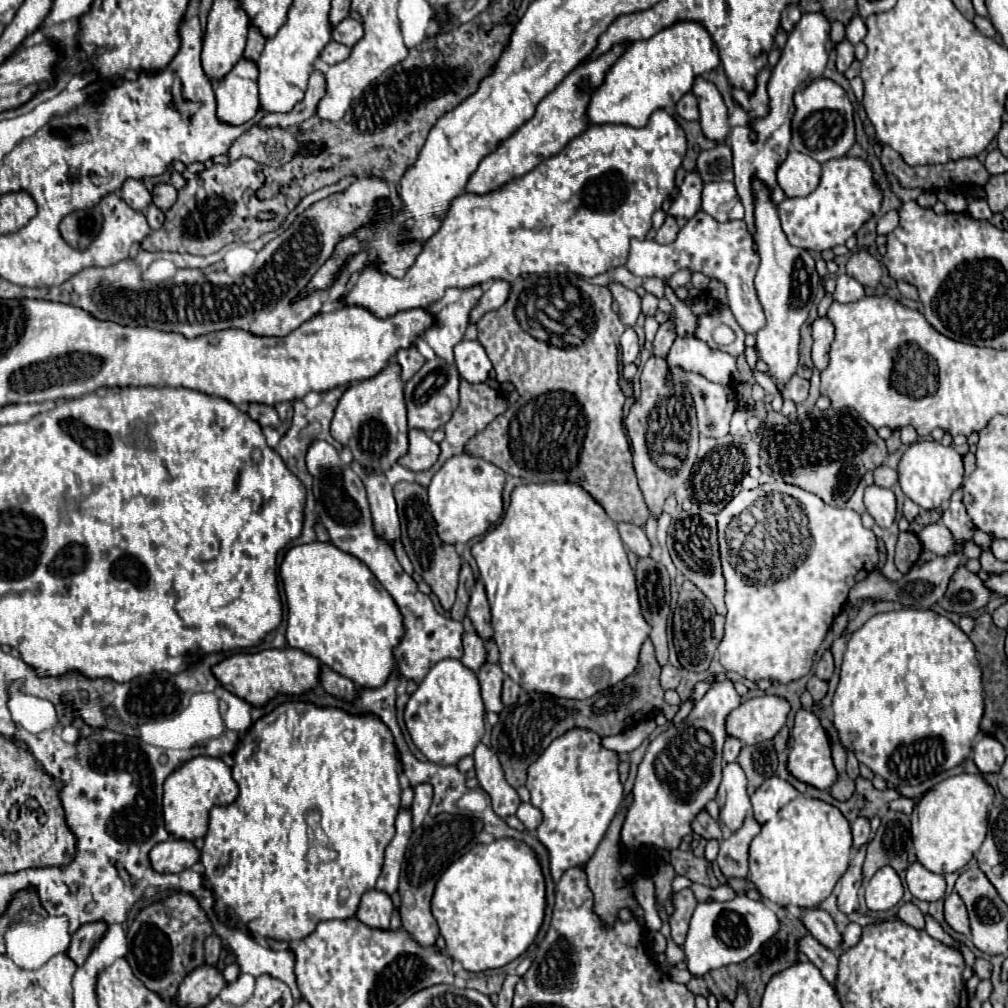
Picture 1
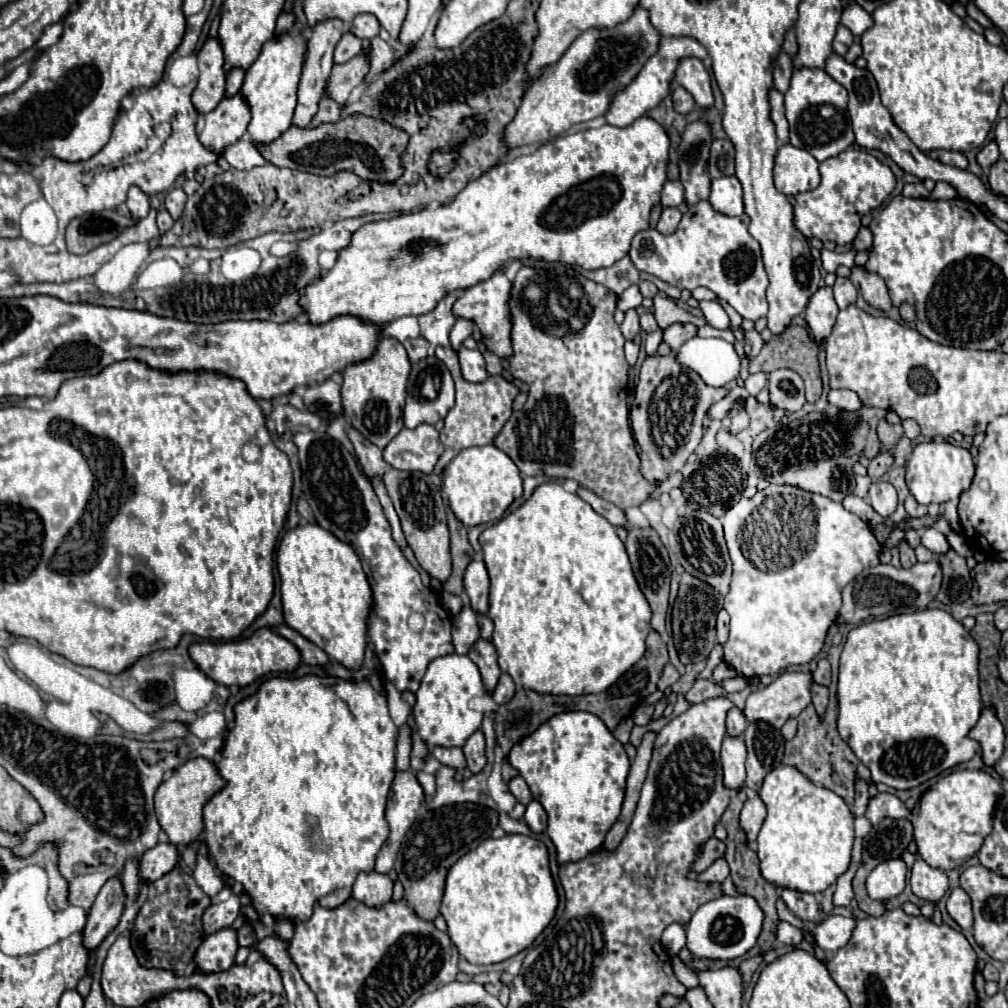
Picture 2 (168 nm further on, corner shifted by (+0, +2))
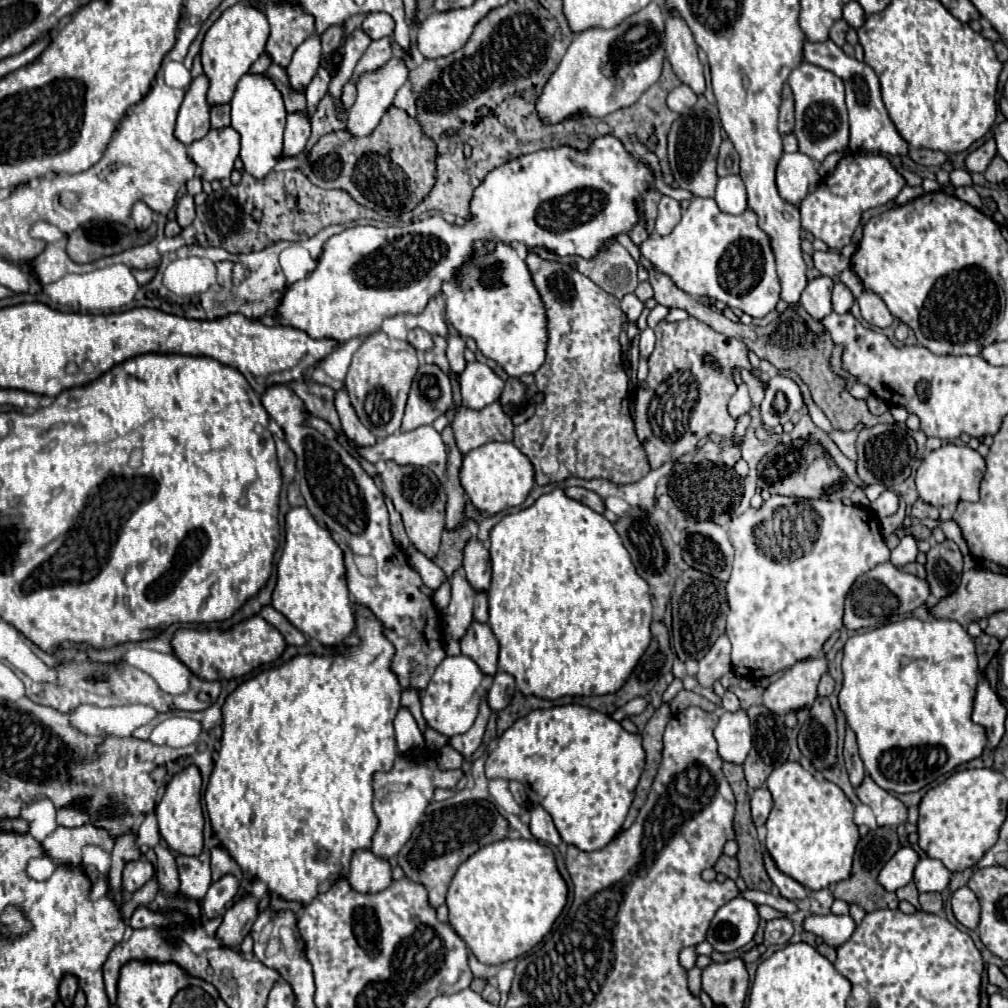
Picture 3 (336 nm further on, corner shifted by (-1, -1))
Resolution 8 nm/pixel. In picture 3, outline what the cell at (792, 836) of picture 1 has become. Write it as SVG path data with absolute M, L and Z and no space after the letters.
M785 762L767 778L773 810L767 818L765 848L777 868L807 890L829 888L851 874L859 832L853 822L853 804L833 782L819 782L799 762Z

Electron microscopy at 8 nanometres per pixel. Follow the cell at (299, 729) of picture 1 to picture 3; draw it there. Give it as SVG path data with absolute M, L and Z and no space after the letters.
M363 608L363 614L357 614L357 634L361 642L347 650L347 654L341 656L297 656L291 662L263 670L261 674L245 680L227 700L223 706L223 736L221 736L221 750L217 752L215 768L209 778L207 790L205 790L205 806L211 820L211 826L221 842L221 846L229 852L229 856L241 866L243 872L249 872L255 880L267 884L267 892L275 894L283 900L295 900L307 906L319 892L327 892L331 884L339 878L345 878L349 874L351 856L357 850L371 850L371 840L377 828L375 812L373 812L373 774L377 770L391 770L395 756L397 756L397 744L395 744L395 732L393 732L393 718L399 710L399 698L401 698L401 686L391 672L391 658L395 654L393 644L383 636L381 622Z

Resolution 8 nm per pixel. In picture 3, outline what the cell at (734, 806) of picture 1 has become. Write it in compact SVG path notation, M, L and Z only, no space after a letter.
M745 710L735 714L723 712L715 728L715 740L719 744L719 756L731 764L743 764L751 750L751 728Z

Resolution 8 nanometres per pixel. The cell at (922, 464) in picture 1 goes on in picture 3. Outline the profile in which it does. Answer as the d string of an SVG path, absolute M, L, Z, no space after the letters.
M945 444L933 452L929 452L915 474L915 486L919 492L919 500L931 506L947 506L957 504L961 500L975 502L979 500L979 482L985 474L985 460L969 446Z

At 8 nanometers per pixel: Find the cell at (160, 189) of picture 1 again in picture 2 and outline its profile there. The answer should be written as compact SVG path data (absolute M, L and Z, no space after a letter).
M174 189L174 191L168 193L168 197L166 197L166 209L172 215L172 219L180 219L182 217L186 199L188 197L186 197L186 193L182 189Z

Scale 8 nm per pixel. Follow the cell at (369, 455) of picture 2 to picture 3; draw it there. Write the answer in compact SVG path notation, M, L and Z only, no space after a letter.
M345 390L335 394L335 408L339 412L339 418L341 418L341 424L343 424L343 432L349 436L349 440L359 444L361 448L375 444L375 436L359 422L359 418L357 418L357 414L355 414Z

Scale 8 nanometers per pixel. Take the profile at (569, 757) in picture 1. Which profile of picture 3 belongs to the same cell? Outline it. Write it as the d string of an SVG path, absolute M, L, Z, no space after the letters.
M569 704L569 706L555 706L555 708L549 708L549 710L533 710L533 712L527 714L525 718L519 718L519 720L499 738L497 748L489 754L489 758L487 758L487 762L485 762L485 774L487 774L487 778L521 780L523 786L525 786L525 792L527 792L529 800L531 800L533 804L543 806L543 808L551 814L551 818L553 818L557 830L559 830L563 842L565 842L565 844L571 844L571 846L575 846L575 848L579 848L579 850L583 850L583 852L591 852L591 850L603 848L605 844L609 844L609 842L619 834L621 824L623 824L623 820L625 820L625 816L627 816L627 812L629 812L629 806L631 806L631 802L633 802L635 786L637 786L637 782L639 782L643 764L645 764L645 752L643 752L643 748L641 748L641 736L639 736L639 734L629 734L627 730L623 730L623 726L621 726L619 722L615 722L613 718L609 718L609 716L605 716L605 714L601 714L601 712L589 710L589 708L579 706L579 704Z

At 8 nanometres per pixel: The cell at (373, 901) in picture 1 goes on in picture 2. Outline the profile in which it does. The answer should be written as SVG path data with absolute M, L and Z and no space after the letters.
M362 871L356 877L352 897L370 905L370 907L384 905L386 901L392 899L392 879L384 873Z

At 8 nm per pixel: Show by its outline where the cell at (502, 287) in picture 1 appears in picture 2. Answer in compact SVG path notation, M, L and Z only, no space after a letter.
M458 319L456 325L454 325L452 331L450 331L450 347L452 347L454 351L458 351L460 345L464 343L464 339L472 335L472 329L474 329L472 321L468 321L468 319Z

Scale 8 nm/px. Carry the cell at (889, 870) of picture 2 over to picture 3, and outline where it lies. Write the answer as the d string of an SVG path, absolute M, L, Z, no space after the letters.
M901 848L879 872L879 884L887 892L895 892L897 888L903 888L913 878L913 868L917 864L919 856L913 848Z

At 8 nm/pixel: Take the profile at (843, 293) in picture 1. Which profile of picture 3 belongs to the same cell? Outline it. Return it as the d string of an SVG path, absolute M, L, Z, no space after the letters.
M837 282L835 288L833 288L833 296L831 296L831 302L833 302L833 310L837 314L845 314L851 310L855 298L851 294L851 290L843 284L843 282Z

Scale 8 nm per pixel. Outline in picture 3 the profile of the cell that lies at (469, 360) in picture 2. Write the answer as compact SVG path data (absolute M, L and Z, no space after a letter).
M467 362L465 370L459 376L463 404L479 410L493 400L497 400L503 392L503 380L483 362Z

